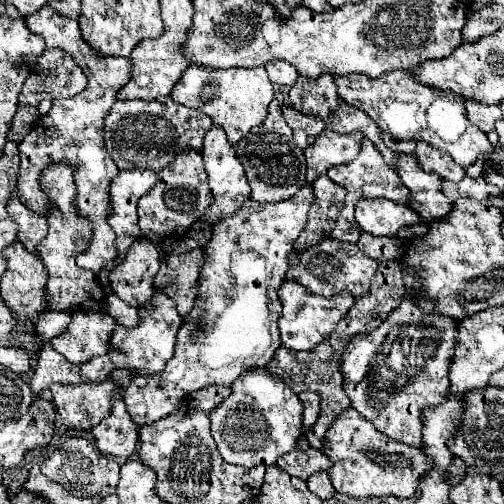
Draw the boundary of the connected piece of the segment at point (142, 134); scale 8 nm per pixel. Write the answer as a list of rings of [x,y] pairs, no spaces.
[[[162,96],[160,100],[128,100],[128,102],[116,102],[112,112],[106,116],[106,148],[112,154],[116,166],[120,170],[132,170],[132,168],[148,168],[148,170],[162,170],[164,166],[172,164],[172,158],[180,150],[202,150],[204,134],[210,130],[212,120],[206,118],[200,110],[186,108],[182,104],[176,104],[170,96]]]

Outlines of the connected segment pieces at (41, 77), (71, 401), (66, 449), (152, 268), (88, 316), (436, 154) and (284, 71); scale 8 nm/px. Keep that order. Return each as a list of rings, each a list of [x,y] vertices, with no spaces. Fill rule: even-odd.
[[[48,48],[22,86],[18,106],[38,106],[42,100],[74,98],[86,88],[86,74],[60,48]]]
[[[112,380],[106,382],[88,382],[80,386],[62,386],[54,384],[52,398],[56,402],[56,410],[62,422],[70,428],[92,430],[106,418],[112,410],[112,394],[116,384]]]
[[[68,438],[66,444],[52,452],[42,464],[40,470],[44,476],[52,478],[60,486],[64,486],[70,494],[82,496],[82,498],[106,498],[110,494],[116,494],[116,484],[118,484],[118,472],[120,464],[112,456],[102,456],[92,440],[86,438]]]
[[[134,242],[124,262],[108,274],[112,292],[126,304],[140,308],[154,294],[154,276],[162,262],[162,250],[152,242]]]
[[[76,310],[72,314],[70,328],[54,338],[50,344],[56,352],[60,352],[72,364],[84,364],[92,356],[100,356],[108,352],[108,344],[112,332],[116,328],[116,320],[108,312],[82,312]]]
[[[420,142],[416,146],[416,154],[418,154],[418,162],[424,170],[428,172],[436,172],[440,174],[444,180],[450,182],[460,182],[466,176],[466,170],[462,166],[456,166],[456,162],[452,162],[452,158],[448,158],[446,152],[436,150],[432,146],[428,146],[426,142]]]
[[[272,60],[266,64],[268,76],[272,84],[280,84],[280,86],[292,86],[298,78],[298,72],[294,70],[292,64],[284,62],[284,60]]]

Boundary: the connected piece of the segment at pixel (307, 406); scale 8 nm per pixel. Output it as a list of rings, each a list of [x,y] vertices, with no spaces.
[[[300,392],[300,400],[304,402],[304,434],[310,430],[310,426],[316,422],[320,414],[320,396],[316,392]]]

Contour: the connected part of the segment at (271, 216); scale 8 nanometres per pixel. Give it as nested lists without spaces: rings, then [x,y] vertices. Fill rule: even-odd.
[[[324,130],[320,136],[316,136],[316,142],[304,150],[306,154],[306,184],[288,200],[278,204],[260,204],[254,200],[244,202],[244,206],[232,214],[232,218],[226,218],[224,222],[218,222],[212,226],[212,238],[202,248],[206,252],[206,264],[202,268],[200,276],[200,296],[194,304],[194,310],[184,316],[184,326],[178,332],[176,342],[176,354],[166,364],[166,368],[156,376],[136,376],[130,380],[124,402],[128,408],[128,414],[132,416],[134,424],[138,428],[148,426],[160,418],[166,418],[168,414],[176,412],[180,408],[180,400],[184,400],[188,394],[210,386],[210,384],[222,384],[232,386],[246,370],[250,368],[266,368],[268,362],[274,358],[274,352],[280,348],[280,334],[278,334],[278,318],[282,312],[282,304],[278,300],[278,290],[284,282],[284,274],[288,270],[290,254],[294,252],[294,242],[300,236],[300,232],[306,226],[306,216],[310,210],[310,204],[314,200],[312,192],[312,180],[326,174],[328,168],[346,164],[356,158],[360,152],[360,134],[336,134],[332,130]]]

